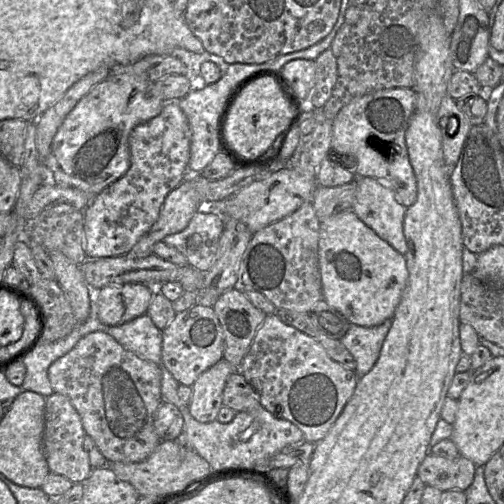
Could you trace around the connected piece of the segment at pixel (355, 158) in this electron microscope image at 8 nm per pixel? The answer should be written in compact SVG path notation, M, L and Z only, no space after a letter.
M391 88L354 99L333 120L331 140L331 153L342 156L344 167L353 170L356 177L374 177L384 182L406 208L414 204L418 194L405 141L406 130L416 108L416 96L412 88Z

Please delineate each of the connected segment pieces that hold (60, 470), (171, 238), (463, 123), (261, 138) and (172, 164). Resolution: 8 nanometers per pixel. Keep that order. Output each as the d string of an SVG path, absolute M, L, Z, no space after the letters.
M59 393L46 397L43 450L51 473L66 477L72 484L89 477L93 468L84 449L85 434L81 417L68 397Z
M197 211L184 230L165 236L162 241L182 253L189 265L206 272L213 265L224 227L225 219L217 211Z
M460 108L457 112L459 114L454 115L456 121L448 119L445 132L443 130L443 155L449 168L453 168L457 164L472 127L469 118Z
M262 77L249 84L231 107L224 126L227 148L239 162L251 162L262 157L283 133L293 116L293 108L272 77Z
M178 100L165 101L159 115L137 125L129 136L130 167L118 180L93 196L84 209L84 250L88 259L126 255L157 221L168 193L183 182L190 159L191 129Z

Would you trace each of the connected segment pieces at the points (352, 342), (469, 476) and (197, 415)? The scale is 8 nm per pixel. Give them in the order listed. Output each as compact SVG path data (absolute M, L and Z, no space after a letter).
M392 318L374 327L351 324L340 340L355 359L355 374L358 379L365 376L377 362L391 325Z
M427 455L421 462L417 476L427 485L440 491L465 491L473 482L476 465L462 455L447 459Z
M225 359L204 371L191 386L192 397L188 404L191 415L201 423L217 418L223 406L223 391L227 378L236 370Z

